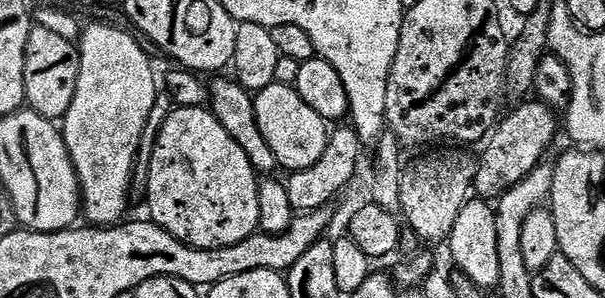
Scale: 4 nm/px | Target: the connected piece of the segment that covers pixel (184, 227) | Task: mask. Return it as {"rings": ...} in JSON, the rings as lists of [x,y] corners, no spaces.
{"rings":[[[201,106],[174,108],[160,130],[156,152],[152,152],[150,179],[144,195],[144,201],[150,205],[149,221],[167,230],[176,240],[201,250],[240,244],[240,240],[259,233],[259,181],[260,175],[252,168],[248,156],[244,156],[244,148],[232,140],[224,124],[220,124],[209,109]]]}

